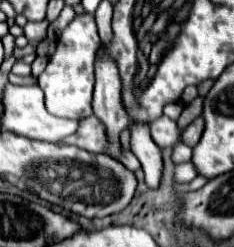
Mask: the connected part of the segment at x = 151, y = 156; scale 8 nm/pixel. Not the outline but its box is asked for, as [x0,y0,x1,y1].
[128,120,162,190]

